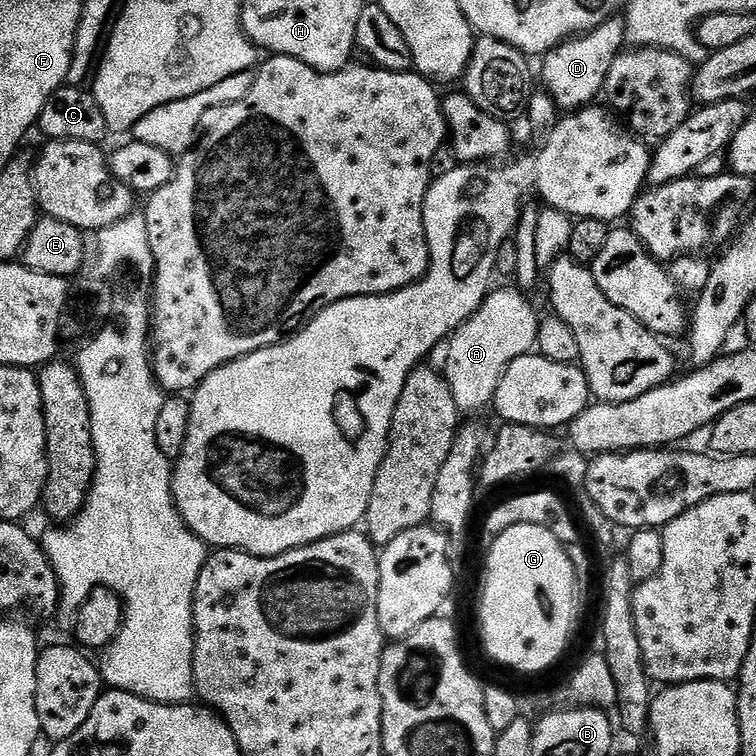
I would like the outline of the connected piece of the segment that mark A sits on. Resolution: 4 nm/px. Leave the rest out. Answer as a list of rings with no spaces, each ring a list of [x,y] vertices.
[[[513,291],[504,300],[504,312],[492,312],[493,301],[486,299],[474,315],[446,341],[442,375],[461,413],[480,412],[484,407],[487,409],[510,362],[514,362],[514,358],[529,355],[536,348],[541,313],[536,313],[535,306],[528,301],[530,299],[524,292]]]

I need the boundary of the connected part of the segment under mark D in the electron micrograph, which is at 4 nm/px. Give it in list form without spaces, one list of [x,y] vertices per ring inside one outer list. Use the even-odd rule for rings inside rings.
[[[619,15],[611,16],[594,30],[570,40],[562,41],[557,48],[544,53],[542,63],[544,69],[538,76],[544,79],[543,91],[548,92],[560,110],[579,110],[593,103],[595,96],[604,91],[606,74],[610,74],[610,66],[614,66],[614,58],[618,58],[625,47],[628,35],[623,19]]]

